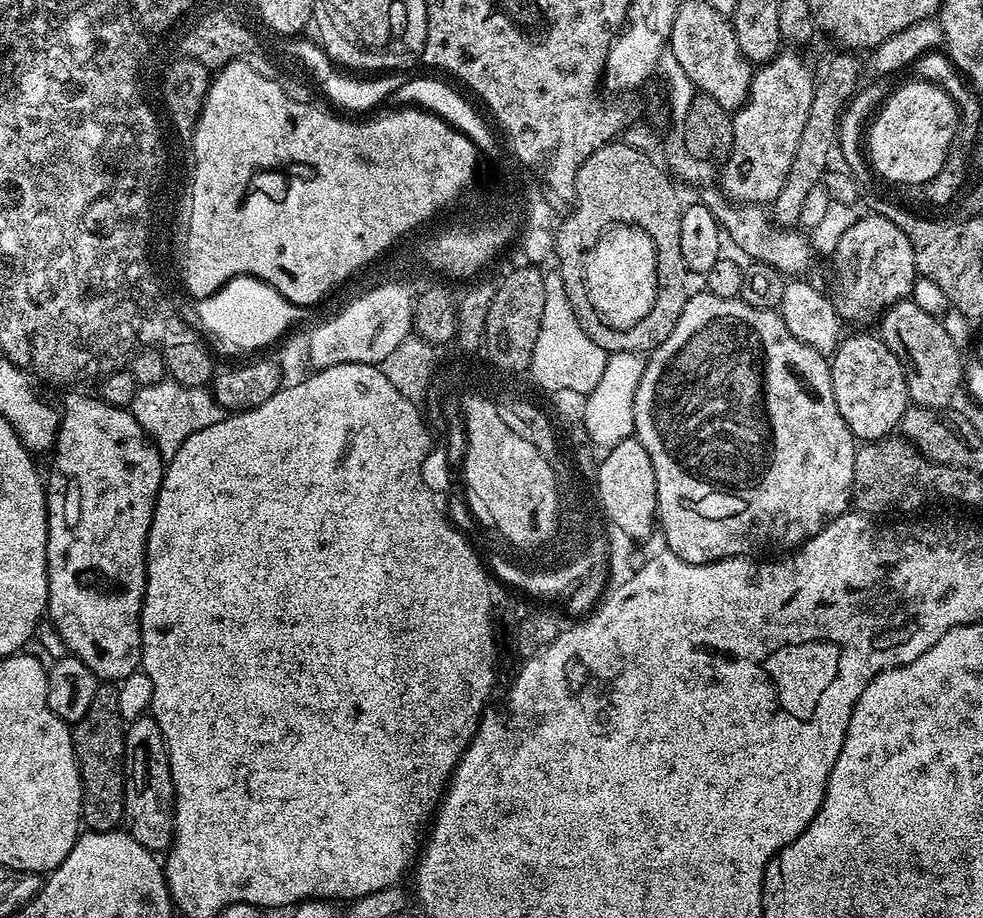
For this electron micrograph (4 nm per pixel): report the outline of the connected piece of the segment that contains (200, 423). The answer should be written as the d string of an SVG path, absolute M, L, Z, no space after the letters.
M168 378L156 385L139 387L128 408L132 417L151 437L161 459L166 462L172 460L190 434L216 425L226 415L225 409L217 403L209 389L186 387Z

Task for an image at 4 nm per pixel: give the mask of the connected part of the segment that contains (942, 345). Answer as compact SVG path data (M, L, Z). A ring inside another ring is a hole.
M911 298L885 308L879 317L878 335L900 359L908 383L908 399L921 408L946 408L957 399L965 383L966 360L944 329L941 317L926 314Z

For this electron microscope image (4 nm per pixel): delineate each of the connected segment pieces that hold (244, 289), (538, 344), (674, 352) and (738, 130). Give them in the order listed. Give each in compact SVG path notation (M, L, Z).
M236 276L226 281L213 296L203 297L199 304L200 320L205 330L240 348L275 345L292 328L290 326L295 320L303 318L305 312L301 305L290 303L278 290L274 290L274 286L257 276Z
M547 269L543 275L543 318L533 349L530 375L532 374L535 382L549 393L564 389L587 395L598 384L599 378L602 378L608 354L585 334L584 328L577 322L559 269Z
M701 290L700 293L689 295L686 306L682 310L682 314L678 318L678 322L674 326L674 330L670 330L670 334L657 348L652 349L647 357L644 365L644 373L642 374L642 382L638 382L638 390L634 398L634 426L636 427L635 439L642 442L642 446L646 446L646 454L650 454L652 465L654 466L654 482L656 483L656 515L658 517L658 528L664 531L664 540L667 551L673 552L678 558L682 558L687 564L712 564L715 560L734 560L737 558L756 558L761 554L759 552L769 552L767 555L772 558L779 557L781 554L791 553L800 547L810 538L814 538L822 530L826 530L826 526L830 526L830 522L834 522L839 516L849 511L850 501L852 498L852 479L854 478L854 458L858 441L852 432L846 426L846 422L842 418L842 414L838 414L838 402L834 402L834 390L832 389L832 369L829 361L826 359L825 353L814 350L806 342L802 342L797 336L786 326L786 322L780 317L779 311L770 308L755 308L746 303L742 299L718 298L714 293Z
M787 50L755 69L748 98L732 116L733 144L723 161L719 185L727 199L764 206L778 198L778 190L790 174L790 162L794 162L806 118L810 118L817 83L811 66Z

